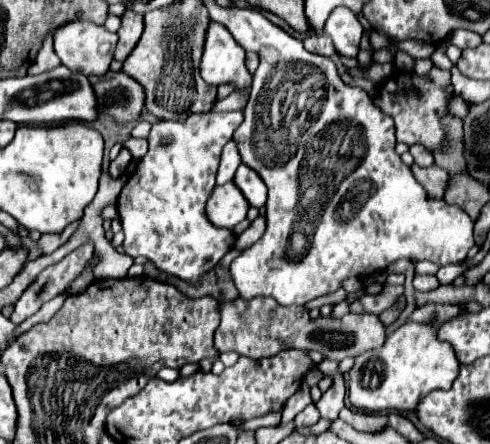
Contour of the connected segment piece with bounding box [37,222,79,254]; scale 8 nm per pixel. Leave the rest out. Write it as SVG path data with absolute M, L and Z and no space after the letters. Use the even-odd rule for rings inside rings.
M73 222L71 226L67 226L67 228L65 228L63 232L59 232L59 234L43 234L43 236L37 240L37 246L43 250L43 254L55 252L61 244L65 244L65 242L69 240L69 236L75 232L77 224L79 224L79 222Z

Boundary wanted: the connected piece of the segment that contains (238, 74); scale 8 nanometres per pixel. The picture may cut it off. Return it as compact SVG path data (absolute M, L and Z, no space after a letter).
M213 22L207 30L201 74L205 82L215 86L233 84L237 92L251 88L251 74L245 66L245 50L223 26L219 26L219 22Z

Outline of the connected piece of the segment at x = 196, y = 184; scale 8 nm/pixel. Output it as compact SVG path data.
M201 112L187 120L161 120L149 132L149 152L123 186L117 210L123 224L123 250L131 258L145 256L159 270L197 282L235 244L235 232L207 220L205 202L215 188L223 146L243 122L243 112Z

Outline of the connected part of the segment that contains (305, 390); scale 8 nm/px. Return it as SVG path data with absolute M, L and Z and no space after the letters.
M304 381L299 390L289 398L283 407L284 410L282 412L283 415L280 424L292 421L299 412L311 403L310 387Z

